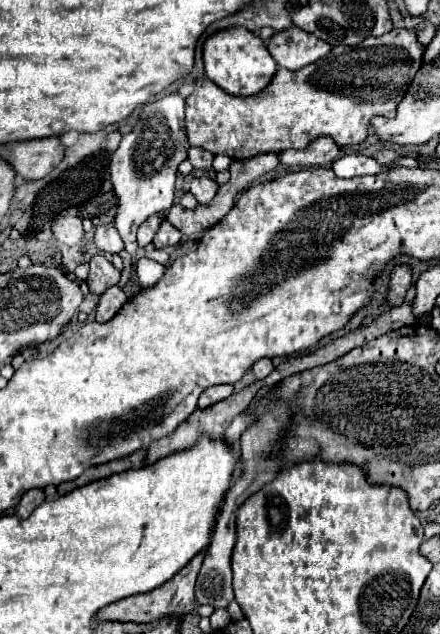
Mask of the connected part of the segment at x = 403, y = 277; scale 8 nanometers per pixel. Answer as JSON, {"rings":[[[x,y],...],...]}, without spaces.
{"rings":[[[397,264],[391,270],[391,278],[389,278],[389,292],[385,296],[387,306],[399,306],[405,300],[405,292],[411,286],[411,268],[409,264]]]}

